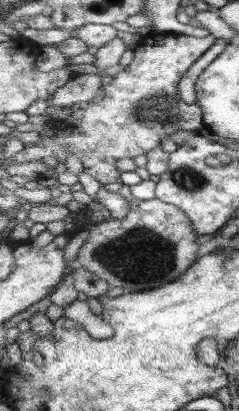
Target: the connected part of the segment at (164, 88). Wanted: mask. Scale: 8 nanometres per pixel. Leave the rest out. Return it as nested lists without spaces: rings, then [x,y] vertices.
[[[180,34],[156,35],[156,43],[150,40],[138,44],[135,58],[132,63],[125,67],[115,76],[103,78],[105,98],[100,102],[77,103],[73,105],[73,114],[65,121],[56,121],[56,134],[52,139],[41,139],[34,147],[28,147],[24,151],[24,161],[44,161],[44,149],[50,151],[52,158],[59,162],[68,161],[70,152],[83,162],[85,172],[93,176],[102,185],[119,183],[122,181],[122,173],[118,171],[118,161],[132,159],[141,155],[148,156],[152,149],[162,146],[164,139],[171,138],[178,131],[200,132],[207,128],[204,121],[204,108],[196,103],[189,104],[181,95],[181,83],[187,73],[195,66],[195,63],[210,51],[219,40],[216,34],[208,37],[192,37]]]

